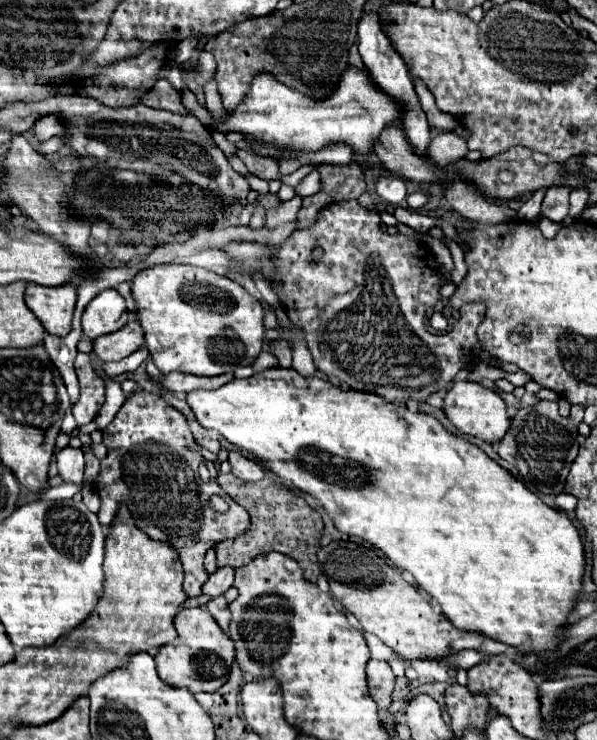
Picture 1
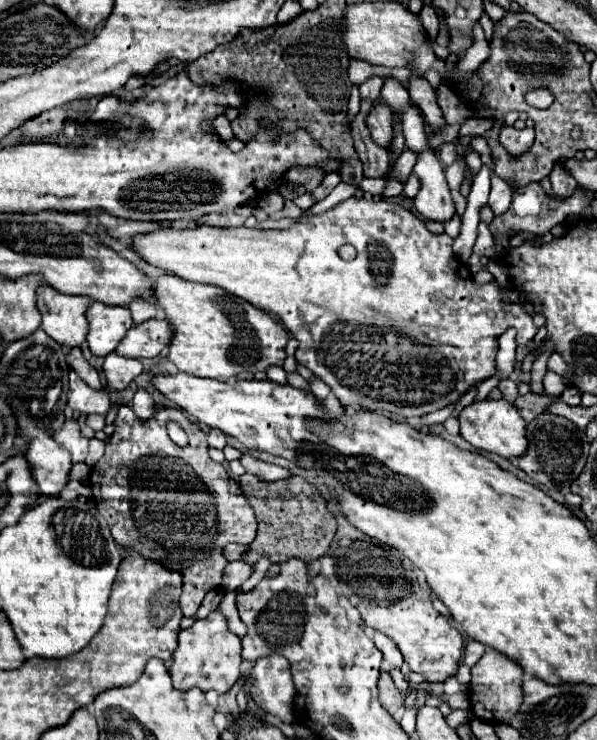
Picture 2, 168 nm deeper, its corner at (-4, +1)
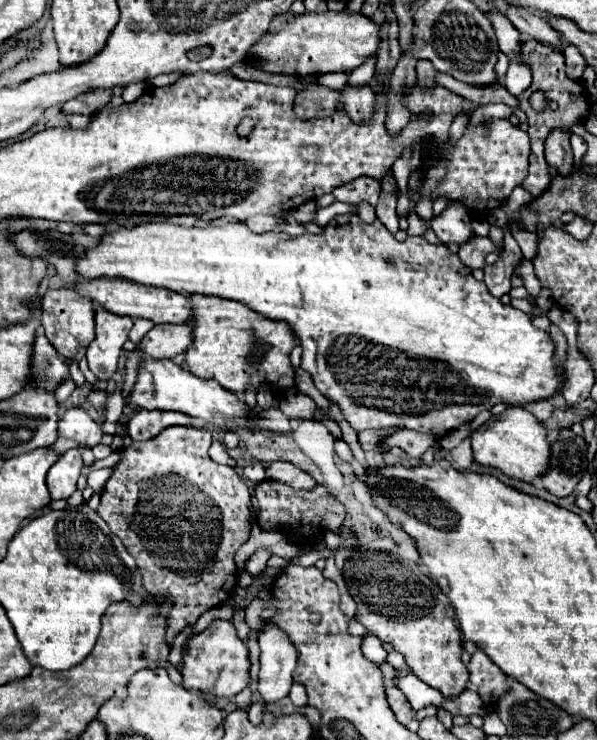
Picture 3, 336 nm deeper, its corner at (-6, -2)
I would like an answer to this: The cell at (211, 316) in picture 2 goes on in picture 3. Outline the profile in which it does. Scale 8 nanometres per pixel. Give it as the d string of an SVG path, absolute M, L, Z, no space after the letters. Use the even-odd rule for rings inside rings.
M194 294L194 296L188 296L188 302L192 308L192 324L194 324L192 338L194 340L184 354L186 370L196 374L198 378L216 380L230 392L244 392L244 388L248 384L252 384L254 388L260 388L260 384L266 380L272 386L272 390L276 390L276 392L286 392L286 390L294 388L294 368L290 364L290 350L294 348L296 340L286 322L270 320L266 316L260 316L254 310L248 310L248 306L244 306L240 302L226 300L220 296Z

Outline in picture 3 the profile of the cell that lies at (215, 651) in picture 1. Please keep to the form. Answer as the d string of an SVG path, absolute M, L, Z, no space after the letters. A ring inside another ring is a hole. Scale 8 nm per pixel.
M214 620L206 630L194 634L188 640L188 648L184 650L184 666L182 666L182 680L184 688L198 690L214 696L232 698L246 688L248 682L248 648L238 638L236 628L228 620Z

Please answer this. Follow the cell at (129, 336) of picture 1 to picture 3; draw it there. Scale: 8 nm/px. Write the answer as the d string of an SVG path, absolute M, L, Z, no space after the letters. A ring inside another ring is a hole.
M156 324L138 344L138 348L144 352L146 358L162 360L162 358L174 358L176 354L182 354L188 350L188 344L192 342L192 332L188 332L188 324Z

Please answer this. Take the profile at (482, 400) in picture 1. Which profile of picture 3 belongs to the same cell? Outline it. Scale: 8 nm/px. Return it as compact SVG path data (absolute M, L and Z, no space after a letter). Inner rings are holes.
M510 406L500 418L488 420L484 426L476 428L470 436L470 442L476 462L484 466L496 466L504 474L524 482L532 482L532 478L540 476L540 472L544 472L544 468L548 466L546 430L522 406Z

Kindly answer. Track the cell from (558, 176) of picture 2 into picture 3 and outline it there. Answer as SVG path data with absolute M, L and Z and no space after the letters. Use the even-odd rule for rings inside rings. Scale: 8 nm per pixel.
M552 130L552 134L546 140L546 162L560 174L570 176L574 172L574 160L572 160L572 148L570 148L570 136L562 130Z

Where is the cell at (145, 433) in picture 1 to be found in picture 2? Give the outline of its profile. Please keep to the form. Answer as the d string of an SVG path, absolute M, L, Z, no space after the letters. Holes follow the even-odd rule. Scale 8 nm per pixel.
M122 405L122 407L118 409L118 417L116 417L116 421L114 421L114 429L116 429L116 431L114 431L112 439L106 443L106 453L104 453L104 457L92 467L92 473L90 473L92 499L96 501L96 507L98 507L100 515L108 521L108 525L110 525L110 529L112 529L112 537L116 539L116 543L118 543L122 549L126 549L126 551L136 551L136 553L144 555L148 561L156 561L156 563L160 563L162 567L166 567L166 569L170 569L170 571L178 571L178 573L182 575L182 579L184 579L184 581L182 581L184 597L180 597L180 609L182 609L182 615L184 615L184 617L194 617L196 611L198 611L198 607L200 607L200 603L202 603L202 599L204 599L204 595L206 595L208 591L212 591L212 589L220 589L220 585L222 585L222 573L224 573L224 567L226 567L226 563L228 563L228 561L224 559L224 555L222 555L222 553L224 553L224 547L226 547L228 543L252 543L252 541L254 541L254 537L256 537L256 517L254 517L254 511L252 511L252 507L246 503L246 499L242 497L240 485L226 473L224 465L214 463L214 461L208 457L206 433L204 433L192 419L188 419L182 411L178 411L178 409L158 409L152 419L148 419L146 423L142 423L142 421L138 421L138 417L134 415L132 407ZM168 421L176 421L176 423L186 431L186 435L188 435L188 445L186 445L186 447L178 447L178 445L168 437L168 433L166 433L166 423L168 423Z

